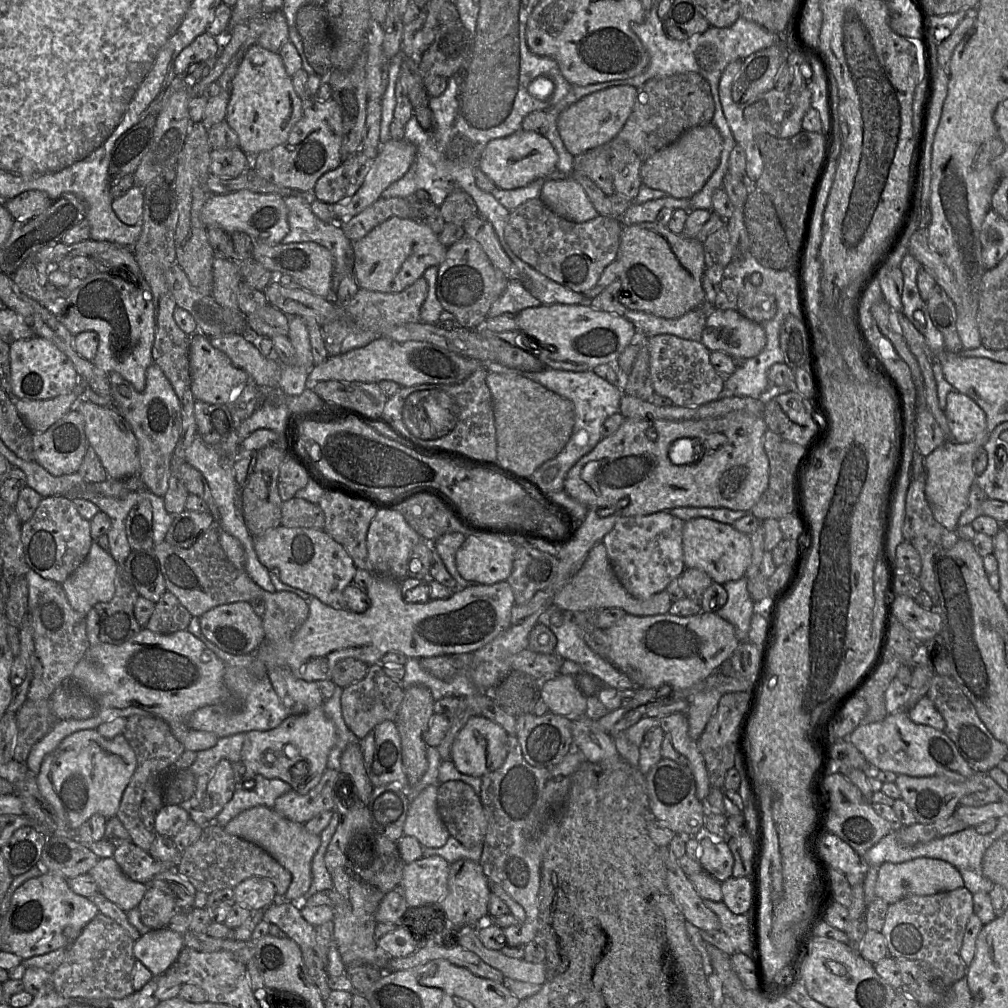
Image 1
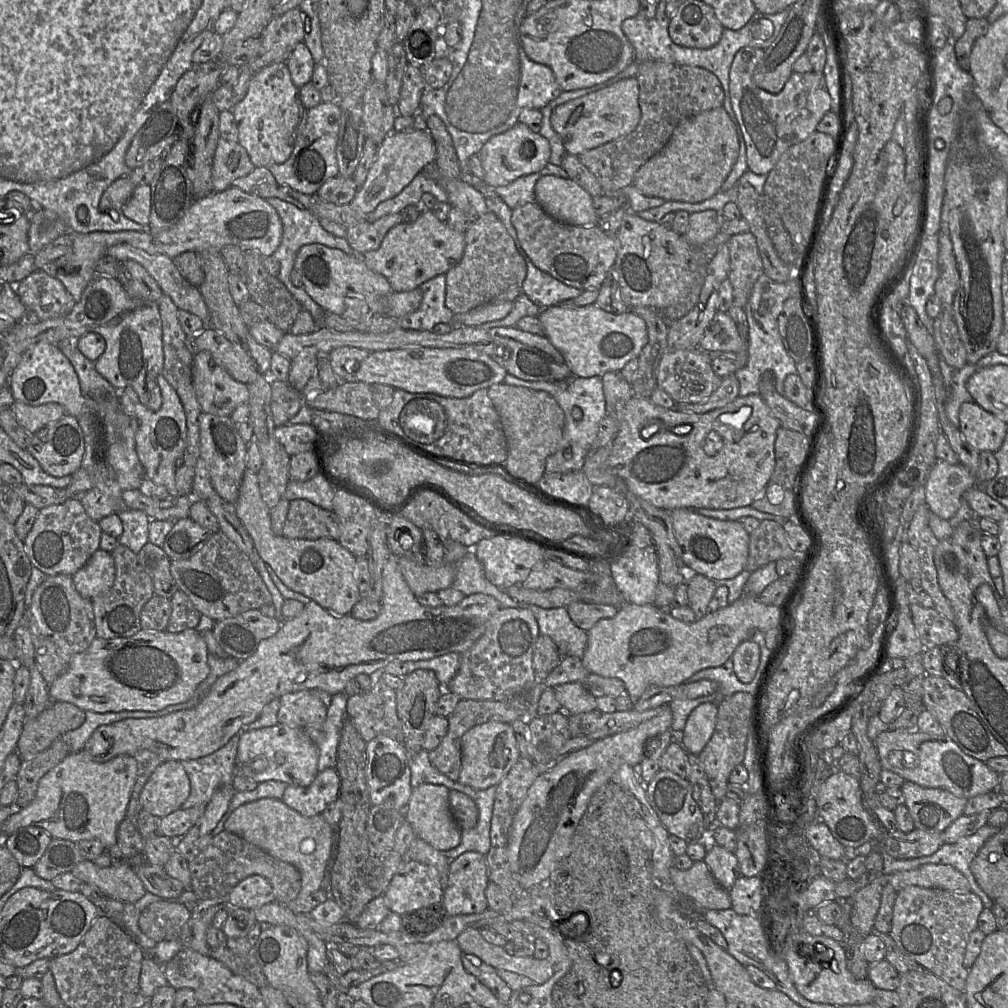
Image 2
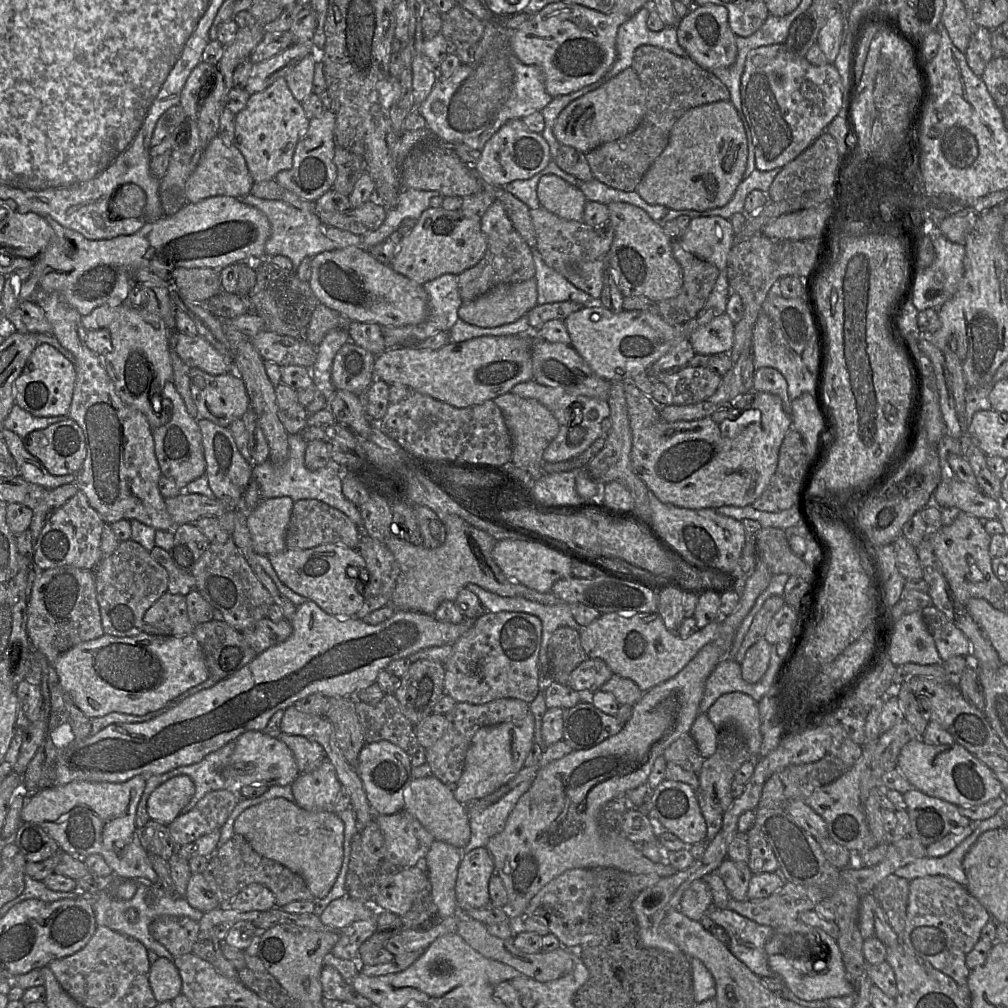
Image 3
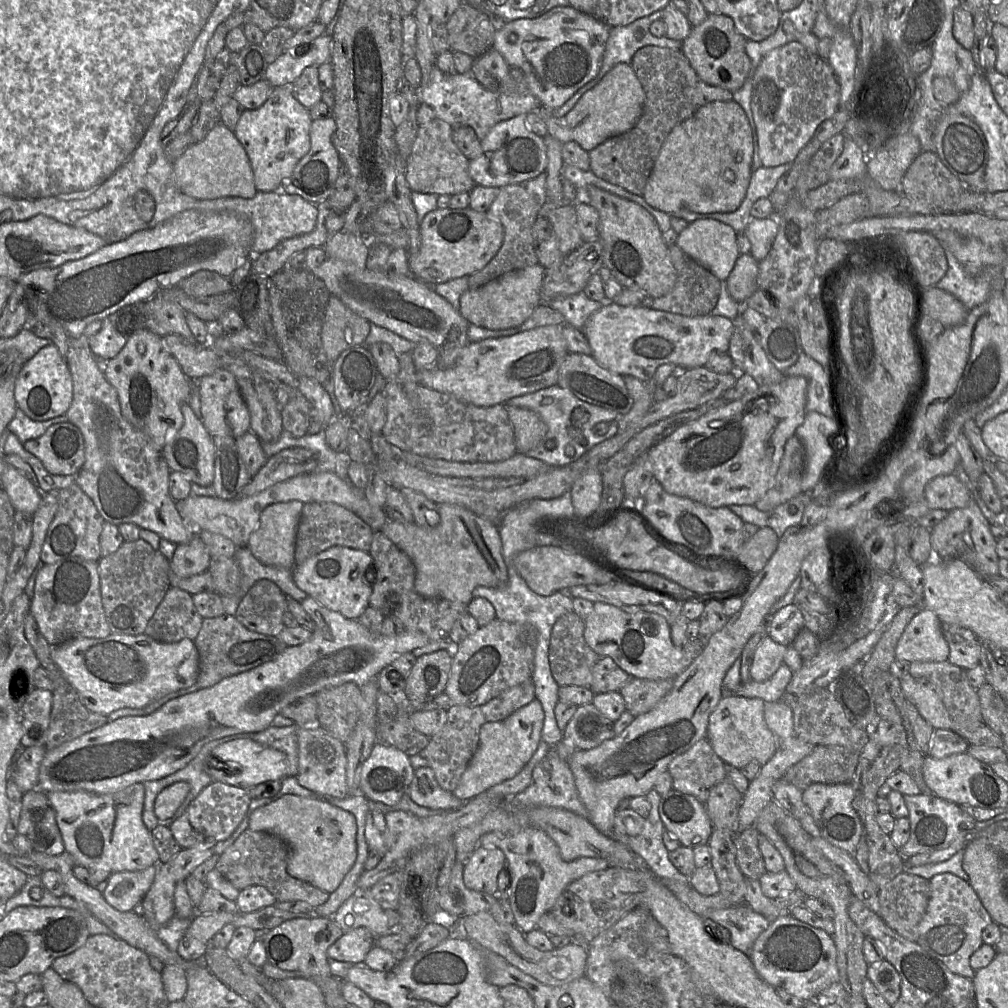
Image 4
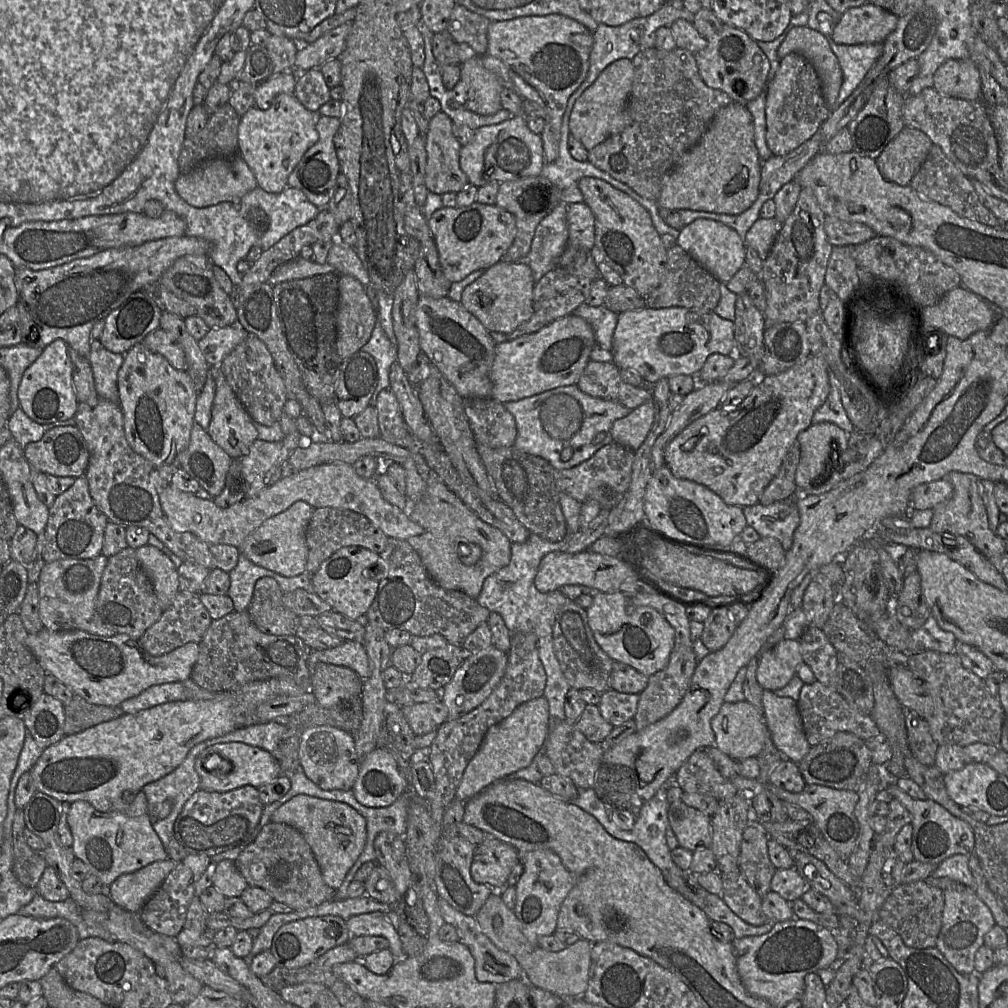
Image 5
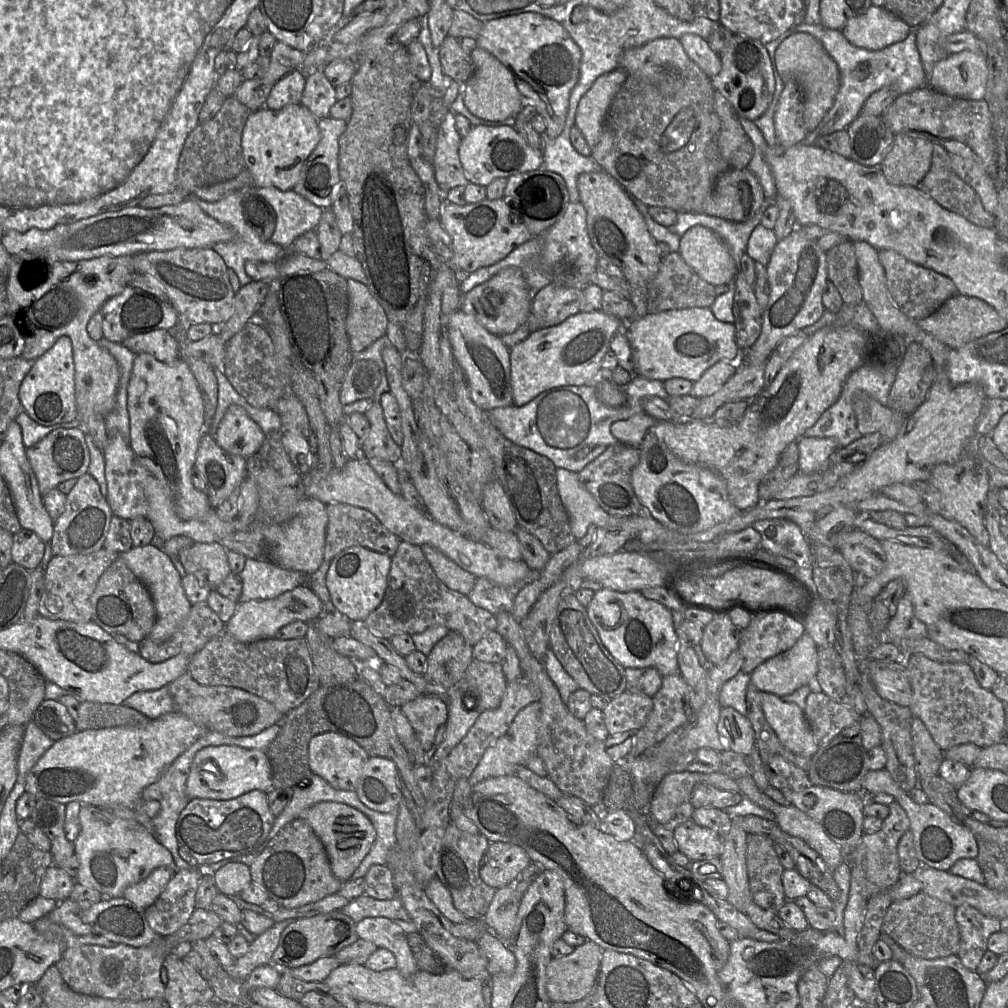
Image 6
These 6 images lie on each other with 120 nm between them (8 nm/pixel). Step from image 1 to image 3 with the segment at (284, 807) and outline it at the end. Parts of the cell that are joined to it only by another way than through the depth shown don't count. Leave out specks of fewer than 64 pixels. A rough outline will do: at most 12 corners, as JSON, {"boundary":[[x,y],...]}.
{"boundary":[[326,758],[291,788],[299,807],[334,811],[342,785]]}

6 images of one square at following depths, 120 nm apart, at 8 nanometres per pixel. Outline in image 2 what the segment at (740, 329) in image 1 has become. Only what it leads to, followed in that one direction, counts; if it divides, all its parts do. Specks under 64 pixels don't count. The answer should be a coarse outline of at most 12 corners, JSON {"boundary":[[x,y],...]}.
{"boundary":[[717,311],[699,342],[703,351],[745,346],[728,313]]}

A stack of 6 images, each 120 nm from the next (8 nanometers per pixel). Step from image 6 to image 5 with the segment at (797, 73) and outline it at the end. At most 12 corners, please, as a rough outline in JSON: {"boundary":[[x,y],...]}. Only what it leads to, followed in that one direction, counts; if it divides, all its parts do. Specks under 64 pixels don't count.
{"boundary":[[795,26],[778,48],[781,60],[800,54],[836,109],[843,73],[828,38]]}

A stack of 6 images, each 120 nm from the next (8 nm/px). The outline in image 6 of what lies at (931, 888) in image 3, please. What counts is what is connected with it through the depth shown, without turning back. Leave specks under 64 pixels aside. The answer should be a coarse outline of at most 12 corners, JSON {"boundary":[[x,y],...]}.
{"boundary":[[956,907],[957,957],[975,971],[1006,922]]}

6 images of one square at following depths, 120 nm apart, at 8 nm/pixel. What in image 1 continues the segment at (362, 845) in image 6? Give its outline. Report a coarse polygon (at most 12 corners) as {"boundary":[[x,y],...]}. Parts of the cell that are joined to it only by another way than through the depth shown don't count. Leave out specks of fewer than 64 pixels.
{"boundary":[[273,808],[244,810],[223,829],[258,845],[292,876],[302,903],[320,835]]}

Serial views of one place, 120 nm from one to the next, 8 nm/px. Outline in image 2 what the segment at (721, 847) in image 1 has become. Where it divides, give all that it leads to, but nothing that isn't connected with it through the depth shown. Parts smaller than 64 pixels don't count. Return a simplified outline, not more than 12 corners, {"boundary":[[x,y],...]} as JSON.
{"boundary":[[717,843],[703,861],[727,891],[739,878],[738,860]]}

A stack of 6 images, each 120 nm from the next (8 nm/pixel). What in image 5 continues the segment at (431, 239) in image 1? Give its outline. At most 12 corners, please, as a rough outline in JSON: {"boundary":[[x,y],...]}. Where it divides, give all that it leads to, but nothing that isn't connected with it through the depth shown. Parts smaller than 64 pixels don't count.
{"boundary":[[496,204],[442,207],[428,225],[452,283],[500,262],[516,236]]}

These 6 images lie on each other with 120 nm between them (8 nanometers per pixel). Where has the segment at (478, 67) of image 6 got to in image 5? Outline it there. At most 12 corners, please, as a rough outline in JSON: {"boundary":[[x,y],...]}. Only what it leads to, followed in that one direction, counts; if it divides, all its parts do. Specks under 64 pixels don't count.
{"boundary":[[481,56],[460,63],[465,108],[484,116],[501,110],[504,86]]}

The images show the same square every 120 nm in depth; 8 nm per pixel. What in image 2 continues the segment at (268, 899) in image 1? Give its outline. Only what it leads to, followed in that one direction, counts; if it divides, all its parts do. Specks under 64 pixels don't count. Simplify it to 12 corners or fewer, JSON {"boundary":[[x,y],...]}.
{"boundary":[[260,875],[243,879],[228,895],[229,908],[253,910],[274,901]]}

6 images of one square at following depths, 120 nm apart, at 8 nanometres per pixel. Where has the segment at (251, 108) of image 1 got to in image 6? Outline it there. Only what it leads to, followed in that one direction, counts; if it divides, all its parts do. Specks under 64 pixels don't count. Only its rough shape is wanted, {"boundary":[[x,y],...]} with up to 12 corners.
{"boundary":[[302,104],[251,113],[253,185],[293,190],[320,141]]}

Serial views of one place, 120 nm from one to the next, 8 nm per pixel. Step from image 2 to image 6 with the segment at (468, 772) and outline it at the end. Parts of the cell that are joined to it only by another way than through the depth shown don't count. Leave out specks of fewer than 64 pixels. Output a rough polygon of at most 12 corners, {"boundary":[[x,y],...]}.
{"boundary":[[541,705],[522,708],[484,752],[471,786],[537,753]]}

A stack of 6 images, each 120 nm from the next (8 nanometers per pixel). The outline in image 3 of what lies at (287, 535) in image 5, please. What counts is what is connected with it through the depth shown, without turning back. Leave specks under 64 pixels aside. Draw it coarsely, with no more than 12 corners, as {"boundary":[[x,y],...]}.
{"boundary":[[261,500],[248,513],[255,552],[286,547],[294,501]]}

